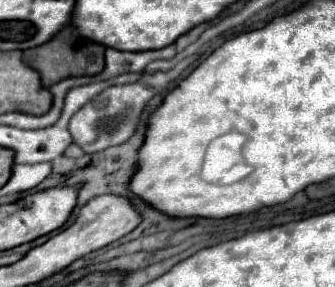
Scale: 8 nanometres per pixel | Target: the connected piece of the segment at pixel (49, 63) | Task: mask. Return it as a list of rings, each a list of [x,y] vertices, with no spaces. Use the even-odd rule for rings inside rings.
[[[63,27],[53,39],[49,39],[47,43],[43,43],[41,47],[23,51],[23,61],[33,67],[35,71],[39,71],[41,75],[41,83],[45,87],[51,87],[53,83],[67,79],[67,77],[79,77],[79,75],[97,75],[103,67],[105,67],[105,47],[95,45],[95,43],[87,43],[87,45],[73,45],[73,37],[71,37],[71,27]],[[85,61],[87,61],[87,69],[85,69]]]

